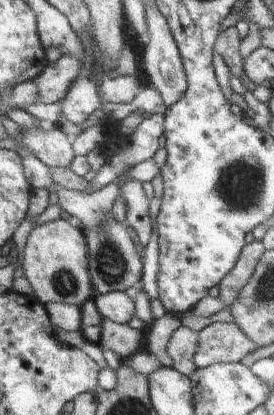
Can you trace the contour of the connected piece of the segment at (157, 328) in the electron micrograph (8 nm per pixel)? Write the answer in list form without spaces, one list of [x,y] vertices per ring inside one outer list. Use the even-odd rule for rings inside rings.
[[[170,313],[153,323],[147,343],[150,353],[154,353],[163,366],[174,368],[174,359],[169,352],[169,343],[173,333],[182,326],[182,320],[178,319],[175,314]]]

